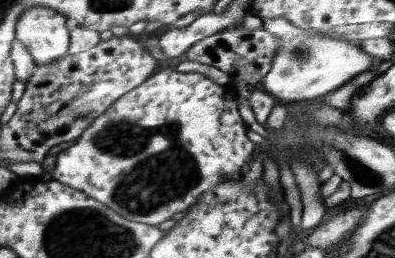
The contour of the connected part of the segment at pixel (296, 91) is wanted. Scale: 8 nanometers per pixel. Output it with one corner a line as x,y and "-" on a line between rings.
262,18
263,29
279,37
279,48
271,69
263,79
263,89
280,101
301,101
321,97
367,71
373,56
363,52
360,41
333,40
318,30
295,27
287,19

